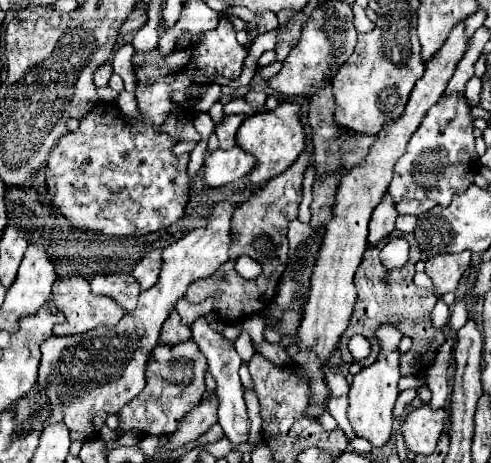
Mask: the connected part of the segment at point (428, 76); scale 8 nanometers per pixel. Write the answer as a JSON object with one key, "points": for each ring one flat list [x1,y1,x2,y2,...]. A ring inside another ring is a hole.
{"points":[[459,22,451,30,451,34,445,40,445,44,441,46,441,50,435,52,433,58,427,62,427,70,425,70,423,78,415,84,415,90,409,96,403,116,399,116,395,122,383,126,383,130,377,134,375,144,371,146,369,156,363,160,363,164,359,164,359,168,353,168,353,172,349,172,337,188,333,218,325,226,327,228,325,240,319,250,319,262,315,264,315,272,311,278,311,296,307,300,307,308,303,310,305,314,303,314,303,320,299,326,301,356,297,354,293,358,293,362,303,368,303,372,299,372,299,376,307,376,307,380,311,380,311,390,315,392,315,404,311,404,311,412,315,412,317,416,323,414,323,410,325,410,323,404,329,396,329,390,323,382,323,366,327,364,327,358,331,356,331,352,337,348,337,342,343,336,343,332,347,330,347,324,349,324,349,318,353,312,353,304,355,304,355,296,357,296,353,276,355,276,355,270,367,248,367,224,369,224,371,212,381,202,383,194,387,192,387,186,393,178,393,168,395,168,399,156,405,154,411,134,419,128,427,110,441,100,441,94,445,92,447,82,451,80,465,50,467,50,465,24]]}

